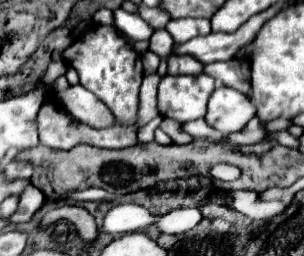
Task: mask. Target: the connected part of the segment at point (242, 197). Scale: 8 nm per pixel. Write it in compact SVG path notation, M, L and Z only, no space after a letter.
M236 190L230 194L228 198L230 208L238 210L240 214L248 216L250 220L268 220L272 216L278 216L280 212L284 212L286 202L280 200L262 200L260 192L252 192L252 190Z

